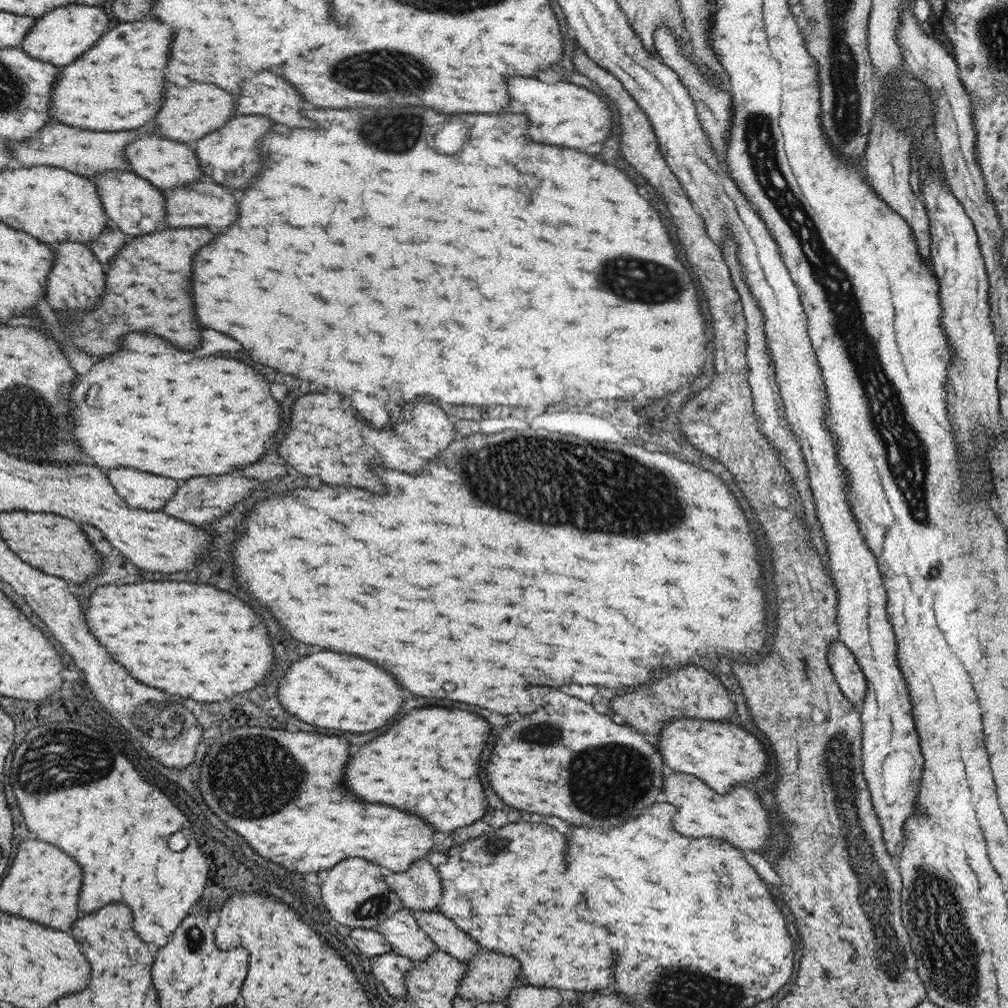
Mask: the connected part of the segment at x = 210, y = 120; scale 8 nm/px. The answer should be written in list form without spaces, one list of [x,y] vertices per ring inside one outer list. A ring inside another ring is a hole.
[[[192,84],[188,88],[170,86],[166,90],[166,104],[154,122],[159,124],[159,132],[170,140],[193,145],[194,142],[222,128],[236,115],[236,100],[214,84]]]

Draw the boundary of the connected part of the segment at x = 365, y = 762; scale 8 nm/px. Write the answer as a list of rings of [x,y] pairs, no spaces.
[[[420,708],[412,710],[404,718],[400,718],[386,734],[368,742],[360,752],[350,758],[346,766],[346,788],[360,796],[362,800],[374,804],[386,804],[392,808],[408,810],[418,814],[426,822],[430,822],[434,832],[452,832],[458,828],[472,825],[482,819],[488,811],[488,800],[480,784],[480,758],[482,752],[488,748],[490,740],[490,724],[480,718],[478,714],[464,712],[464,710],[448,710],[448,708]]]

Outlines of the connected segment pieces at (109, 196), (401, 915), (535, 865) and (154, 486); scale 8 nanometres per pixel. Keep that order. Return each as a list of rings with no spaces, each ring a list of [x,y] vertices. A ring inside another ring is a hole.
[[[130,170],[98,172],[91,180],[98,187],[98,194],[108,220],[124,234],[132,234],[136,237],[162,228],[166,216],[164,190],[157,189],[145,178]]]
[[[404,907],[374,930],[391,944],[392,952],[413,961],[424,960],[437,950],[434,941],[420,930],[414,912]]]
[[[528,822],[508,824],[484,836],[455,844],[444,852],[446,862],[438,866],[443,890],[438,910],[477,940],[483,950],[516,956],[521,968],[520,984],[587,993],[614,983],[612,948],[606,944],[606,930],[598,926],[598,920],[594,920],[594,914],[588,910],[594,908],[594,900],[596,904],[600,900],[592,898],[592,904],[586,904],[586,890],[596,888],[588,888],[588,884],[572,878],[566,870],[566,836],[552,826]]]
[[[116,468],[110,474],[114,488],[135,509],[160,511],[177,492],[175,480],[170,477],[140,472],[134,468]]]

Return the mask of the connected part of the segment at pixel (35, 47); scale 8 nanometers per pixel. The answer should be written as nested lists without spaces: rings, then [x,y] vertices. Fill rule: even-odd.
[[[65,4],[35,20],[37,21],[35,27],[31,28],[24,42],[20,44],[20,48],[38,60],[54,62],[54,66],[72,64],[88,48],[92,48],[100,40],[100,36],[110,28],[108,14],[100,10],[100,7],[88,4]]]

